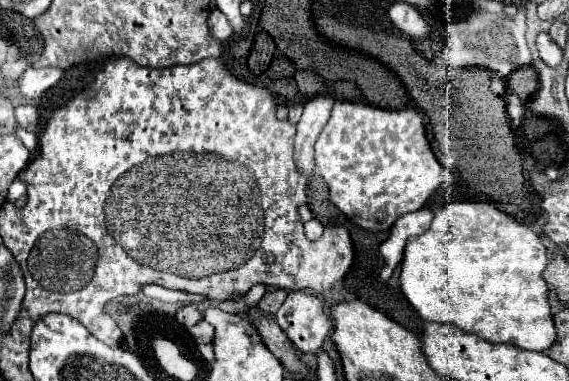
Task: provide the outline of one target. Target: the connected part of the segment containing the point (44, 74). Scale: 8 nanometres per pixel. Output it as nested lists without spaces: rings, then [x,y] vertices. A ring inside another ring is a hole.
[[[29,67],[25,75],[19,79],[19,91],[27,99],[35,99],[41,93],[45,93],[49,87],[57,85],[61,77],[63,77],[63,69],[59,67],[45,67],[45,69]]]

